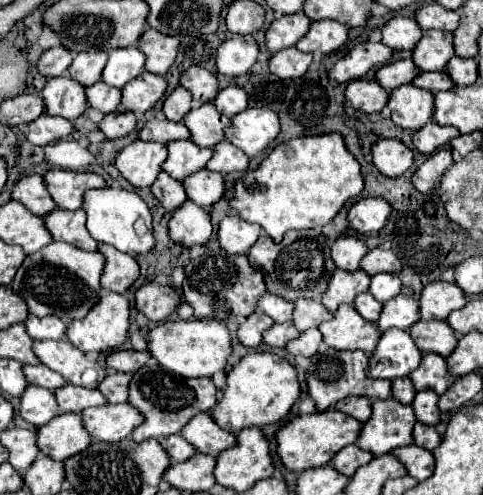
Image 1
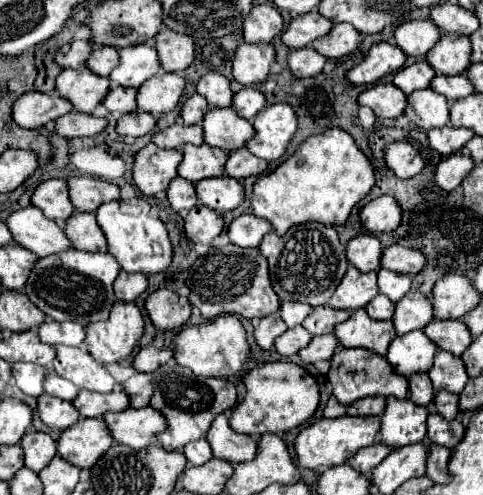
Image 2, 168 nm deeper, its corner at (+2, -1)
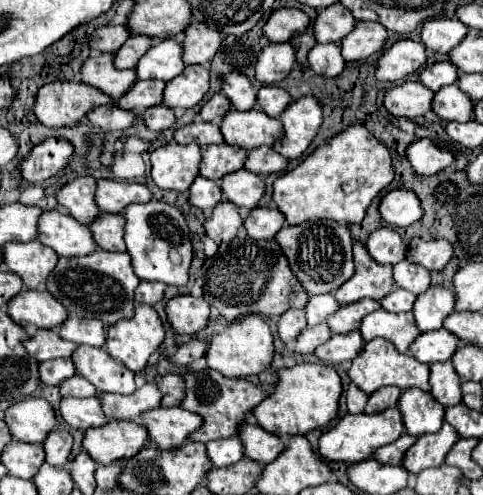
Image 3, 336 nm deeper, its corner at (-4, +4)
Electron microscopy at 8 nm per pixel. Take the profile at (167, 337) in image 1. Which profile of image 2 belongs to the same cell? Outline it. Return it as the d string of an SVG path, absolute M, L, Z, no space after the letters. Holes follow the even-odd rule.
M219 316L217 320L197 324L197 326L185 326L173 336L173 350L175 350L175 362L183 368L189 368L197 372L197 376L233 376L243 370L243 362L249 356L249 344L245 330L237 316Z

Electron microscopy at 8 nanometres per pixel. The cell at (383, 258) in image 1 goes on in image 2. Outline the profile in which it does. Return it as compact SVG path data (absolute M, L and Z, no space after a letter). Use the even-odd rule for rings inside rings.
M399 244L385 248L383 256L381 256L381 268L393 270L399 274L407 274L407 276L415 276L423 266L425 266L423 252L413 250L413 248L405 248Z

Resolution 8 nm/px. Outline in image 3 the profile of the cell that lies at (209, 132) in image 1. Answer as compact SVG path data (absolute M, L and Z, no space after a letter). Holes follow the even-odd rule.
M231 109L223 119L221 133L227 145L237 145L243 149L253 149L261 145L273 147L273 143L279 141L279 137L283 135L283 125L279 123L279 119L273 119L257 109Z

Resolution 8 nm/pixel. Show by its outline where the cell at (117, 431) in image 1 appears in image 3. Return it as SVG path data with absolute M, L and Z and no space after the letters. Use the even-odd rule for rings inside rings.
M159 407L143 413L139 421L149 429L151 441L161 449L175 449L185 445L191 433L203 425L201 415L195 415L183 407Z

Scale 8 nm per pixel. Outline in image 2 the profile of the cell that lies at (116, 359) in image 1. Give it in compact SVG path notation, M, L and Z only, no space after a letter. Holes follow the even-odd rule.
M147 346L147 348L141 348L135 358L133 358L133 368L137 372L155 372L159 366L163 366L165 362L169 362L173 358L173 350L165 348L153 348L153 346Z

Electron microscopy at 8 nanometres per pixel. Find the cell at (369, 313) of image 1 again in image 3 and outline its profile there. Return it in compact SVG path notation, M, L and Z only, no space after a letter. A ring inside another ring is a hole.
M395 289L381 301L381 305L391 313L403 313L403 311L411 311L415 299L417 295L411 295L409 291L403 291L403 289Z

